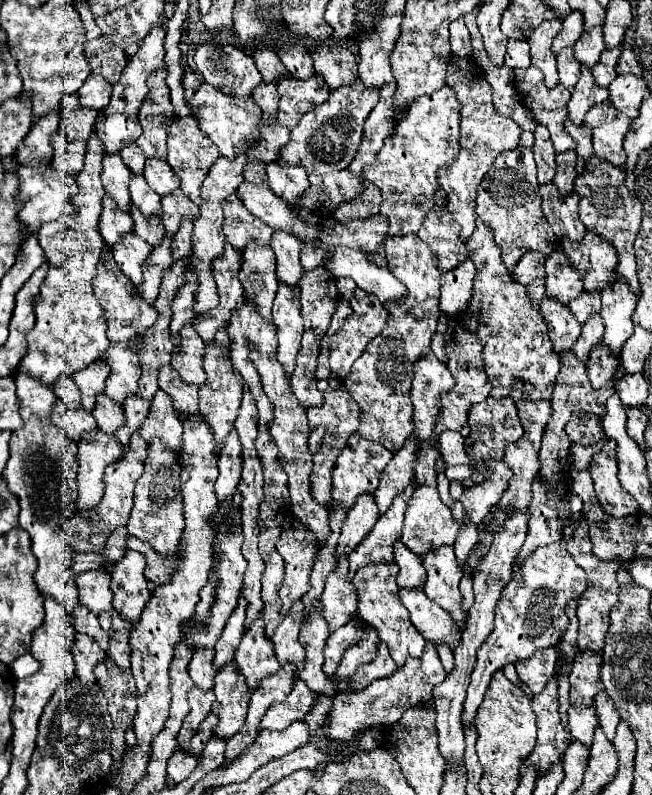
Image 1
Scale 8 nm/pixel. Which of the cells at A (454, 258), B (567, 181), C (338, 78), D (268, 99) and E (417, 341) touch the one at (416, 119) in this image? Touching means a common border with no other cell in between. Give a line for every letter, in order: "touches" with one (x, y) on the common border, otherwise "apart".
A: touches (425, 217)
B: apart
C: apart
D: apart
E: touches (400, 234)

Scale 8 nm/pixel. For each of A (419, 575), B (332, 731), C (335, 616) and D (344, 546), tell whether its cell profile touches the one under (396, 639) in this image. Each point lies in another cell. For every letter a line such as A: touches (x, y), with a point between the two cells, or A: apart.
A: touches (397, 573)
B: touches (414, 657)
C: touches (356, 596)
D: apart

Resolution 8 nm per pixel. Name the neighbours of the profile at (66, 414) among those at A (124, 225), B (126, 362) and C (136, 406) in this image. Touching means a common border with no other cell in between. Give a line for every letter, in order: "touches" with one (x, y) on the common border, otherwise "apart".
A: apart
B: apart
C: apart

